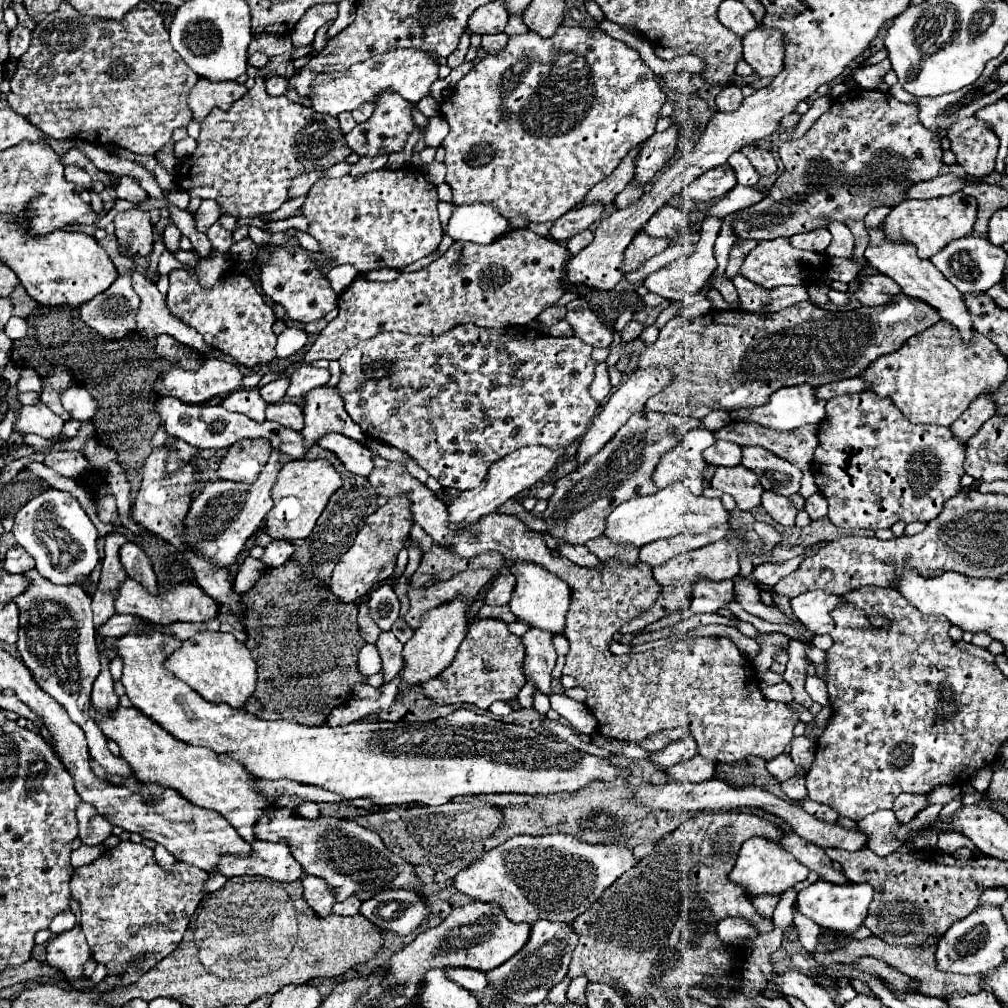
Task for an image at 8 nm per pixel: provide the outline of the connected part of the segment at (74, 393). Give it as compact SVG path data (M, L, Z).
M72 385L60 393L60 401L66 411L72 413L72 419L88 421L96 413L96 401L82 385Z

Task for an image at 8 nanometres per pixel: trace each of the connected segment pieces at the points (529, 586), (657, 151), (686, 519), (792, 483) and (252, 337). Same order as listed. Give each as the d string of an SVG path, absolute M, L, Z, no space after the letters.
M516 561L510 565L510 573L516 577L514 595L510 599L512 613L528 623L530 627L540 627L552 633L562 633L566 623L566 611L570 607L570 587L566 581L554 577L546 567L530 561Z
M672 125L664 133L654 133L650 139L646 139L640 145L640 151L634 159L636 175L634 181L640 185L646 185L654 179L654 175L666 165L666 161L676 151L676 139L678 139L678 127Z
M672 483L654 495L636 497L618 505L608 517L604 537L614 543L632 543L642 547L656 539L674 537L680 533L706 533L718 523L730 523L730 513L722 507L720 499L706 499L702 495L696 497L682 483Z
M744 447L742 465L758 475L760 485L766 491L788 497L800 489L802 471L792 463L778 459L770 451L764 451L762 447Z
M172 271L170 289L166 295L168 309L188 327L196 329L204 341L246 367L270 363L276 357L276 335L272 325L276 321L274 311L264 303L250 277L242 273L226 273L212 289L204 289L198 283L198 275L190 271Z

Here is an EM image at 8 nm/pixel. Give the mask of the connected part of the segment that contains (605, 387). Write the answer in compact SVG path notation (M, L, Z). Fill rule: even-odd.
M602 361L602 363L596 365L596 377L594 377L592 385L590 385L590 395L598 403L602 403L610 393L612 393L612 385L608 381L608 365L606 365L606 361Z

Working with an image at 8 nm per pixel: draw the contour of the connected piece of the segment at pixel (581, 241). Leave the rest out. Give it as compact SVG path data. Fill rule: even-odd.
M584 229L582 233L578 233L578 235L574 235L570 241L566 241L566 249L570 251L570 255L576 255L576 253L580 253L592 239L594 239L592 231L590 231L590 229Z

